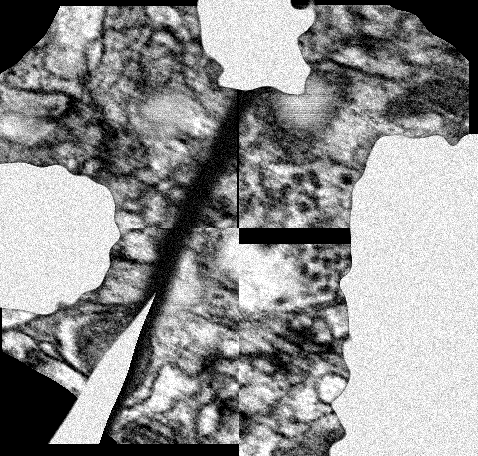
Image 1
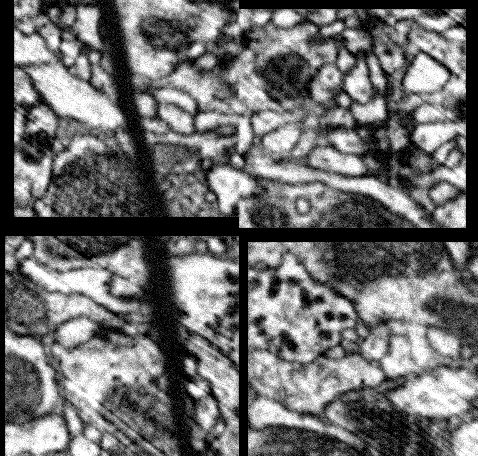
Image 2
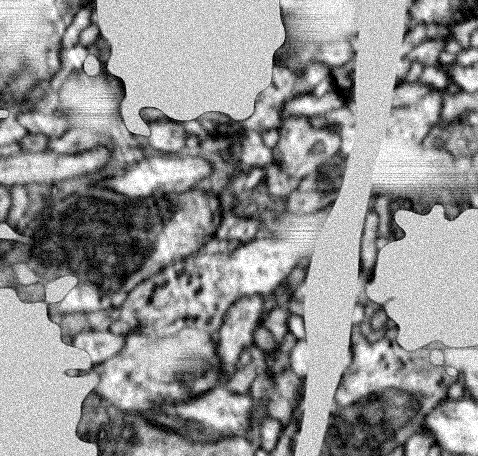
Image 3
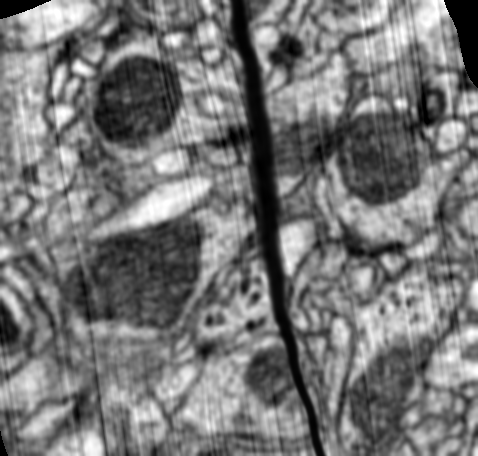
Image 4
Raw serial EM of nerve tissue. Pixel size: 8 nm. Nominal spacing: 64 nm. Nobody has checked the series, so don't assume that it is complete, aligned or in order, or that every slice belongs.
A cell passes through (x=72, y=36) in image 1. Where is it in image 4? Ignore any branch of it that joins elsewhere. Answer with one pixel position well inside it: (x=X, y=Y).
(x=42, y=21)

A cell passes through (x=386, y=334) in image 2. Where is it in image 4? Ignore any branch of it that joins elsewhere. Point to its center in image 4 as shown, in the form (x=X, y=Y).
(x=170, y=389)

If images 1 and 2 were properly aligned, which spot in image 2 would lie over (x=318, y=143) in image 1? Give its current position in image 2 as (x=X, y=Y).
(x=361, y=279)

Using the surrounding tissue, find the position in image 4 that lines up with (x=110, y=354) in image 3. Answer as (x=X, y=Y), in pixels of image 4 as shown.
(x=186, y=383)

